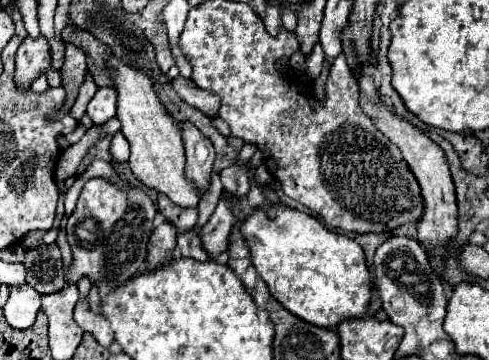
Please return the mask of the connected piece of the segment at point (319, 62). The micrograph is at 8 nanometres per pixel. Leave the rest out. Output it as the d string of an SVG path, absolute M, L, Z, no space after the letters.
M316 43L312 57L306 57L306 71L312 75L312 79L320 77L320 73L322 73L322 65L324 65L324 51L322 51L320 43Z

